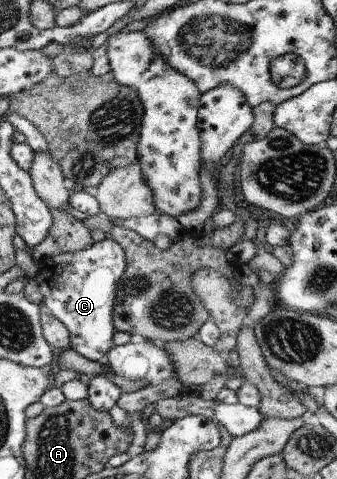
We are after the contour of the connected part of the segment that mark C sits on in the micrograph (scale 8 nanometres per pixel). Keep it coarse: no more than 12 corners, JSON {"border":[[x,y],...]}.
{"border":[[103,239],[35,261],[69,348],[103,362],[125,254]]}

